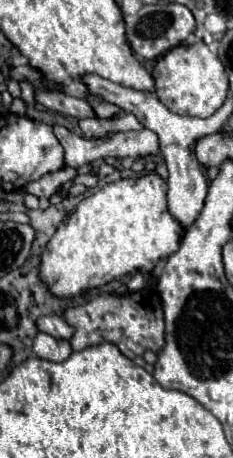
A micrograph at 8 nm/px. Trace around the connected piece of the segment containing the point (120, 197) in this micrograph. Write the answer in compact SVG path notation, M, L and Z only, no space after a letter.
M144 175L140 179L122 179L110 185L104 185L98 193L82 199L78 207L60 223L56 235L48 241L44 255L40 257L40 279L52 287L52 295L66 299L96 287L102 287L110 281L122 279L134 273L150 273L152 267L178 251L184 229L166 209L166 183L158 175Z

